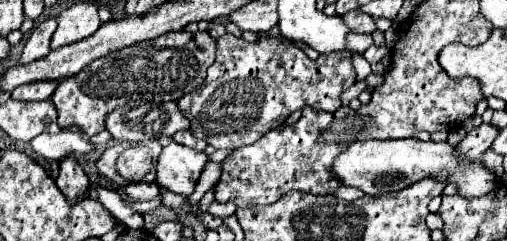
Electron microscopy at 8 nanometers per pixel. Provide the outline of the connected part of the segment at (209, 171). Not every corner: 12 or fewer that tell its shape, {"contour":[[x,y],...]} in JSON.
{"contour":[[208,162],[187,198],[196,211],[221,176],[220,163]]}

